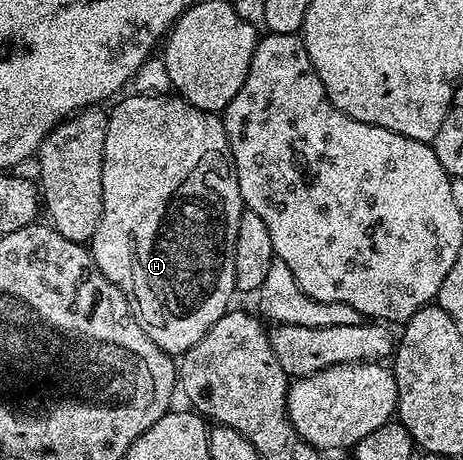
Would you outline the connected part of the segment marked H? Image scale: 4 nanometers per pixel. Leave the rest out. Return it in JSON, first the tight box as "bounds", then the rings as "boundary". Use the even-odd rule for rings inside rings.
{"bounds":[88,93,244,355],"boundary":[[[142,93],[139,97],[123,96],[118,106],[108,113],[106,134],[104,135],[104,167],[102,182],[104,183],[104,211],[100,215],[100,227],[96,227],[94,240],[88,248],[94,256],[96,267],[130,300],[130,310],[140,323],[144,335],[156,343],[163,351],[171,355],[187,353],[206,332],[231,308],[230,296],[235,296],[234,288],[234,244],[236,231],[240,227],[240,215],[244,211],[238,176],[234,170],[234,160],[226,132],[222,126],[221,116],[217,112],[206,112],[192,106],[179,95],[172,97],[153,97],[150,93]]]}

